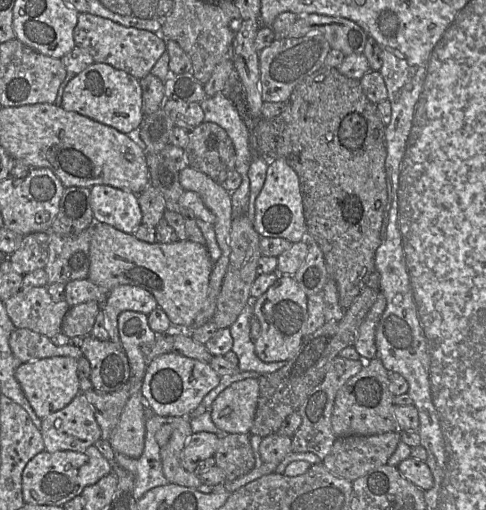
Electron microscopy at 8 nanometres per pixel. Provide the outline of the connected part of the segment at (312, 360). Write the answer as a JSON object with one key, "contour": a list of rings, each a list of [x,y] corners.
{"contour":[[[376,269],[376,271],[370,276],[367,287],[357,297],[354,303],[346,310],[342,319],[326,322],[314,333],[303,336],[298,350],[288,361],[286,361],[286,364],[282,368],[272,373],[263,374],[258,378],[258,404],[254,423],[249,434],[258,435],[261,438],[274,434],[278,432],[282,422],[286,417],[294,412],[297,412],[306,396],[322,382],[334,359],[339,357],[341,350],[350,346],[354,346],[359,335],[361,324],[366,318],[380,292],[380,274]]]}

